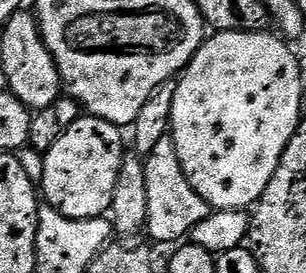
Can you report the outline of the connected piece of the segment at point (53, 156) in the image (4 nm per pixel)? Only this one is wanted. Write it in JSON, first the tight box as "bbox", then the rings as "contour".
{"bbox":[39,117,127,219],"contour":[[[82,117],[75,121],[75,125],[71,125],[71,129],[67,129],[67,133],[63,133],[63,137],[59,137],[59,141],[55,141],[55,145],[51,145],[49,151],[44,152],[43,162],[39,168],[39,191],[43,196],[44,202],[50,207],[54,207],[59,213],[63,213],[72,219],[100,219],[110,210],[112,205],[112,197],[115,193],[115,181],[119,181],[119,173],[121,172],[121,163],[125,160],[127,148],[125,143],[121,140],[123,135],[122,128],[117,127],[113,123],[108,123],[102,119],[95,119],[92,117]]]}

